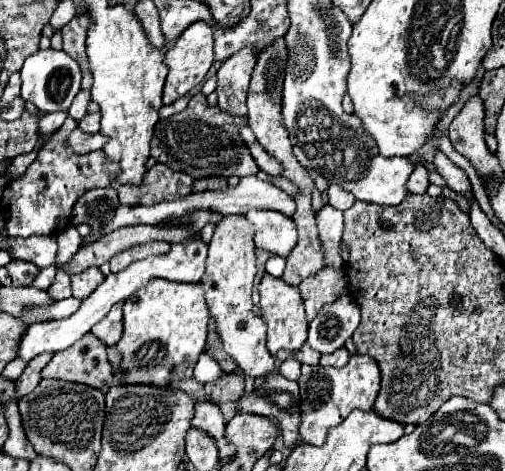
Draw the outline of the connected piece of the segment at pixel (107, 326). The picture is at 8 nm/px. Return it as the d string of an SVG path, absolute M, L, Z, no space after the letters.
M123 302L115 304L111 308L111 312L91 328L91 332L99 340L103 340L107 346L113 346L119 340L121 332L123 332L123 318L121 318L123 314L121 314L121 310L123 310Z

